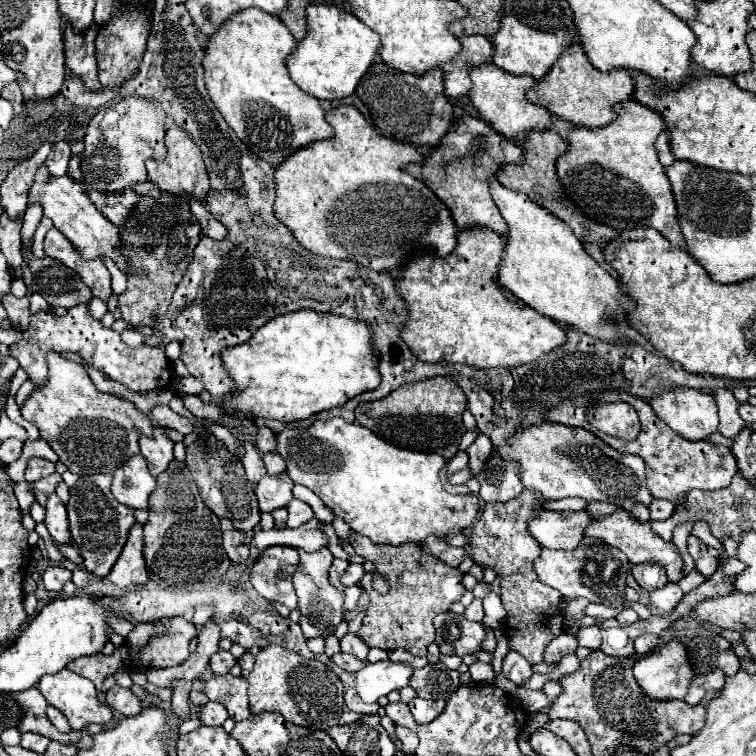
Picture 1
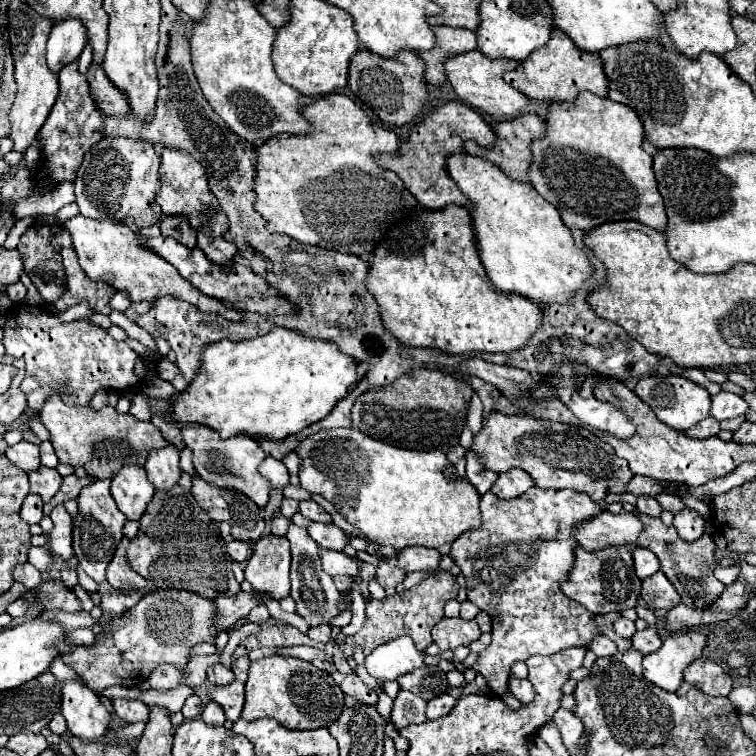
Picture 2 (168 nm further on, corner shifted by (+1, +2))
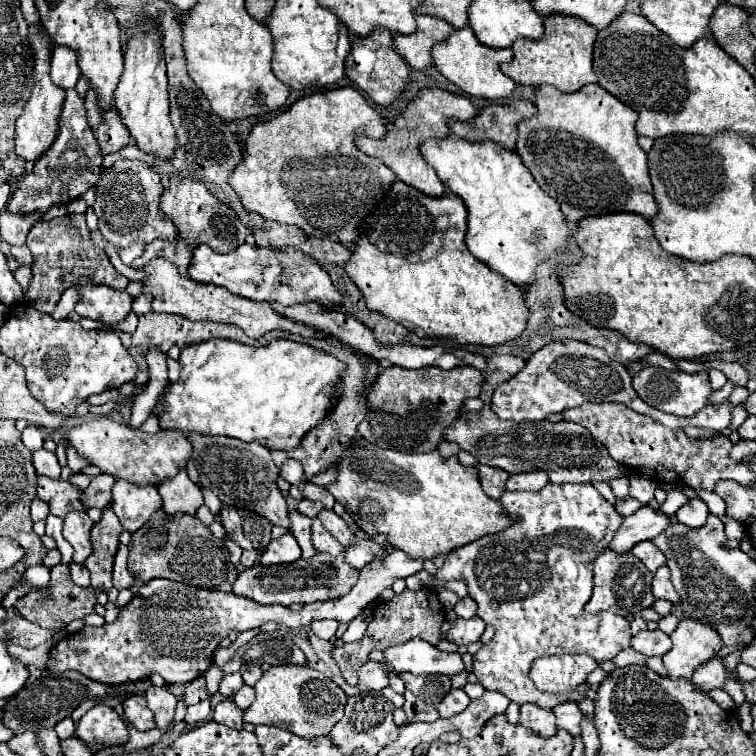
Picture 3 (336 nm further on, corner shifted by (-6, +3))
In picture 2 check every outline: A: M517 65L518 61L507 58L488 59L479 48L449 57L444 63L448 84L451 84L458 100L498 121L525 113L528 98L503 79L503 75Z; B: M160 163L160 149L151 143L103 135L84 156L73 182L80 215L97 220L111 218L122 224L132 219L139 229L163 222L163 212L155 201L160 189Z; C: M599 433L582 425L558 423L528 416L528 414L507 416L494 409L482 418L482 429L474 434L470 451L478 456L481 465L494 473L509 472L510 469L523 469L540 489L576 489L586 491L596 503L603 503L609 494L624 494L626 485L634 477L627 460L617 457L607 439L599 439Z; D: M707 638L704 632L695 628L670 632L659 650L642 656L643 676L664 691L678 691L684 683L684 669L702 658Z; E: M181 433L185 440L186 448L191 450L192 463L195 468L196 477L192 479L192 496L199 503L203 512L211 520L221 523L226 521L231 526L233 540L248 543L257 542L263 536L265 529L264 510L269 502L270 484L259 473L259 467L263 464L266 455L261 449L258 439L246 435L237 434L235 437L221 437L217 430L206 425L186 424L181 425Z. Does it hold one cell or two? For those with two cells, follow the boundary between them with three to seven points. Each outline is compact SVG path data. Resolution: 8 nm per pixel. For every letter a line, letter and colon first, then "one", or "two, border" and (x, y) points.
A: one
B: one
C: one
D: one
E: two, border (196, 476), (200, 476), (219, 488), (241, 492), (262, 509)

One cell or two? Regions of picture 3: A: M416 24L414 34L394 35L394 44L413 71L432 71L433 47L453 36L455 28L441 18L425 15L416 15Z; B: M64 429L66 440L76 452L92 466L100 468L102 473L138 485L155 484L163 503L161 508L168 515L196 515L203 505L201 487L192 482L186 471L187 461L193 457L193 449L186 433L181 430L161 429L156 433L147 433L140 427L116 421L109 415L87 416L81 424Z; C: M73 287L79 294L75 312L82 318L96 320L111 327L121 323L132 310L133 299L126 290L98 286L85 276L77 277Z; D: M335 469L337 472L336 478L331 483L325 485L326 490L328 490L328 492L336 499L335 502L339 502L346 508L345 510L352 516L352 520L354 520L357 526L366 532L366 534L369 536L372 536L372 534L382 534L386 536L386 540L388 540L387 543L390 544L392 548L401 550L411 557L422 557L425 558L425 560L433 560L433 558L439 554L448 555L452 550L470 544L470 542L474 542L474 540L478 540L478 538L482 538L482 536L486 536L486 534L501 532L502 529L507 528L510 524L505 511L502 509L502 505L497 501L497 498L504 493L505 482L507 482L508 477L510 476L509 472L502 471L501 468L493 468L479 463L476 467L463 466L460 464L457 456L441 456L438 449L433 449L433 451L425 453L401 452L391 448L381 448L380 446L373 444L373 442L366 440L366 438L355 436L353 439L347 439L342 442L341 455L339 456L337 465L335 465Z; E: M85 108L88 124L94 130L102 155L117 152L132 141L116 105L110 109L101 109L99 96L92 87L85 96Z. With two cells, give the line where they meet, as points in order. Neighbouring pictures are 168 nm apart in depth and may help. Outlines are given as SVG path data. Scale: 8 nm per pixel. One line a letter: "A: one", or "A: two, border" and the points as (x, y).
A: one
B: two, border (185, 467), (181, 467), (173, 475), (166, 477), (155, 485)
C: one
D: two, border (475, 467), (478, 483), (481, 488), (488, 495), (496, 499)
E: one

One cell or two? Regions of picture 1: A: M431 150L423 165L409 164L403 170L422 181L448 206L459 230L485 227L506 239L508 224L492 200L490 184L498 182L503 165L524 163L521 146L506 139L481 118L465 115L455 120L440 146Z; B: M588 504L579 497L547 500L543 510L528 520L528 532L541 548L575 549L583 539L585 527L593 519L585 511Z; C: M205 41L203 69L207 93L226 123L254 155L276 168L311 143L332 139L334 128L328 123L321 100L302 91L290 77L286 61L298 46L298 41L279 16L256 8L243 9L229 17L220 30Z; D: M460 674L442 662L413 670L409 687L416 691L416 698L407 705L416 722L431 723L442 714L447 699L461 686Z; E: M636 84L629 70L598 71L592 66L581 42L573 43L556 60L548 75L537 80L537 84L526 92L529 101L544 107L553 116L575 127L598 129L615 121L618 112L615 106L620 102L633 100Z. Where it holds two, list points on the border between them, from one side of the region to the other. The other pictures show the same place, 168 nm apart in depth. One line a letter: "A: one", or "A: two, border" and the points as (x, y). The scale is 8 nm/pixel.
A: one
B: two, border (543, 510), (569, 510), (574, 512), (584, 510)
C: one
D: two, border (416, 696), (442, 699), (445, 702)
E: one

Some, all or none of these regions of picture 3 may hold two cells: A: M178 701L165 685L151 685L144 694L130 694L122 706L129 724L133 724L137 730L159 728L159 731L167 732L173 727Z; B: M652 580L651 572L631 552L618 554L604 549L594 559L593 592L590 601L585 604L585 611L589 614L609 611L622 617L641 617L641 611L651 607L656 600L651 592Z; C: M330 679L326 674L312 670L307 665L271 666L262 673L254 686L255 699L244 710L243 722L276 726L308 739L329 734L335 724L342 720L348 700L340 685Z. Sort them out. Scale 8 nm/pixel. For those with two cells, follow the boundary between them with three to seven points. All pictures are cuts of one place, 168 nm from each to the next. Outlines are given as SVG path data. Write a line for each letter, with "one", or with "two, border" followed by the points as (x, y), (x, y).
A: two, border (144, 694), (146, 705), (153, 715), (155, 727)
B: one
C: one

